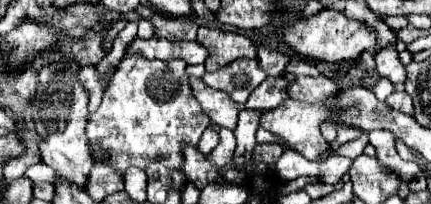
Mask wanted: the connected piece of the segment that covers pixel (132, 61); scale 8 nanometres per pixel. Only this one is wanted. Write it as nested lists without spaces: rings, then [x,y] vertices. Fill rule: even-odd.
[[[128,54],[122,58],[104,92],[100,108],[88,116],[86,134],[94,164],[114,166],[122,178],[128,168],[140,166],[142,158],[154,160],[156,156],[164,156],[168,168],[178,170],[182,166],[180,144],[188,142],[196,146],[200,134],[210,124],[204,110],[190,94],[184,68],[186,62],[182,60],[148,60],[140,54]],[[106,152],[110,152],[110,158],[104,158]]]

